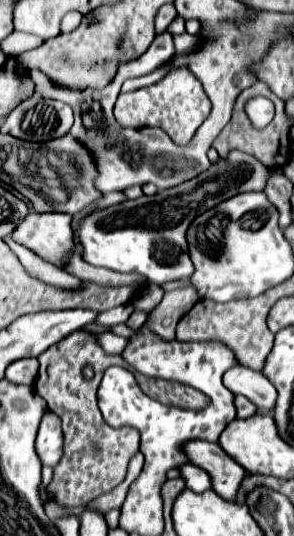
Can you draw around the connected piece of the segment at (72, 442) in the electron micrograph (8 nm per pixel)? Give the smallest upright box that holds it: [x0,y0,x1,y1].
[36,330,140,508]

